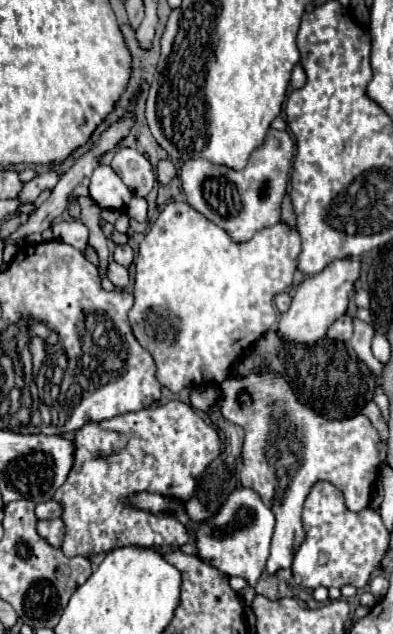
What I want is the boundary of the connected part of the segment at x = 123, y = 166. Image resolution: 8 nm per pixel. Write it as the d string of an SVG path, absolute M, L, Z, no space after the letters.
M120 147L112 159L112 169L122 177L122 181L138 195L144 197L152 191L156 183L156 173L150 161L136 149Z

